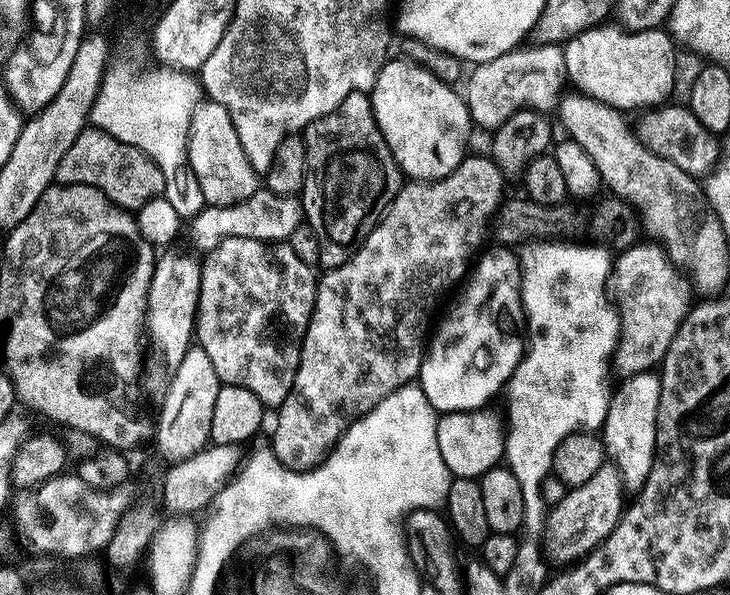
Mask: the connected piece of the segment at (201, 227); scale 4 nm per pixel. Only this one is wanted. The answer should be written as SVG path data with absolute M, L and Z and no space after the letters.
M257 190L253 196L225 208L205 206L190 220L192 240L207 254L226 238L254 238L265 242L284 242L302 222L299 199L276 196L267 190Z

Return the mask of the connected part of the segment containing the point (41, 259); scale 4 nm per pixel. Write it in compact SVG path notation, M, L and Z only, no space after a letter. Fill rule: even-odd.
M53 182L34 202L34 210L22 218L17 228L7 233L8 241L4 244L4 276L12 287L12 297L8 304L12 307L12 321L8 324L8 337L4 340L4 364L6 373L16 389L16 395L21 401L25 400L32 408L40 408L41 412L60 424L77 428L77 433L83 434L93 441L101 440L101 445L109 449L127 450L131 444L136 444L144 435L151 433L154 428L153 417L136 416L132 409L132 400L124 396L136 388L136 371L141 371L142 355L140 356L140 340L142 344L142 325L146 319L148 288L154 283L154 265L157 263L154 248L141 239L131 211L112 204L98 189L85 184L62 184ZM44 380L48 383L48 397L44 400ZM100 388L112 396L100 396Z

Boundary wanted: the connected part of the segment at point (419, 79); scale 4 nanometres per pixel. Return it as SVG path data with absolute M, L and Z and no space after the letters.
M395 58L389 59L387 63L381 67L380 72L376 75L376 85L370 89L370 95L372 97L372 109L376 115L376 121L378 126L382 130L382 134L386 138L386 142L390 146L390 150L394 154L396 159L396 165L400 167L401 173L405 177L411 178L412 180L440 180L446 174L450 174L458 167L462 161L464 161L466 153L469 151L468 146L468 135L474 130L472 123L472 115L468 112L468 106L463 95L460 96L456 93L457 89L451 84L443 84L437 76L432 74L430 70L426 70L420 64L413 64L411 60L407 58Z

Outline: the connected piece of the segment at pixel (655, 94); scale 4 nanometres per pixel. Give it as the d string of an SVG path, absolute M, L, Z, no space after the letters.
M603 24L585 28L563 45L567 79L573 80L583 95L621 110L644 108L664 99L676 78L671 38L660 28L635 32L623 26L611 28Z

